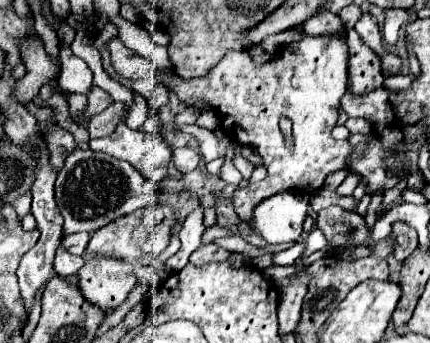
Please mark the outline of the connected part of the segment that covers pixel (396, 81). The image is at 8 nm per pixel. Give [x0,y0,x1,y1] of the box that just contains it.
[385,74,407,92]

